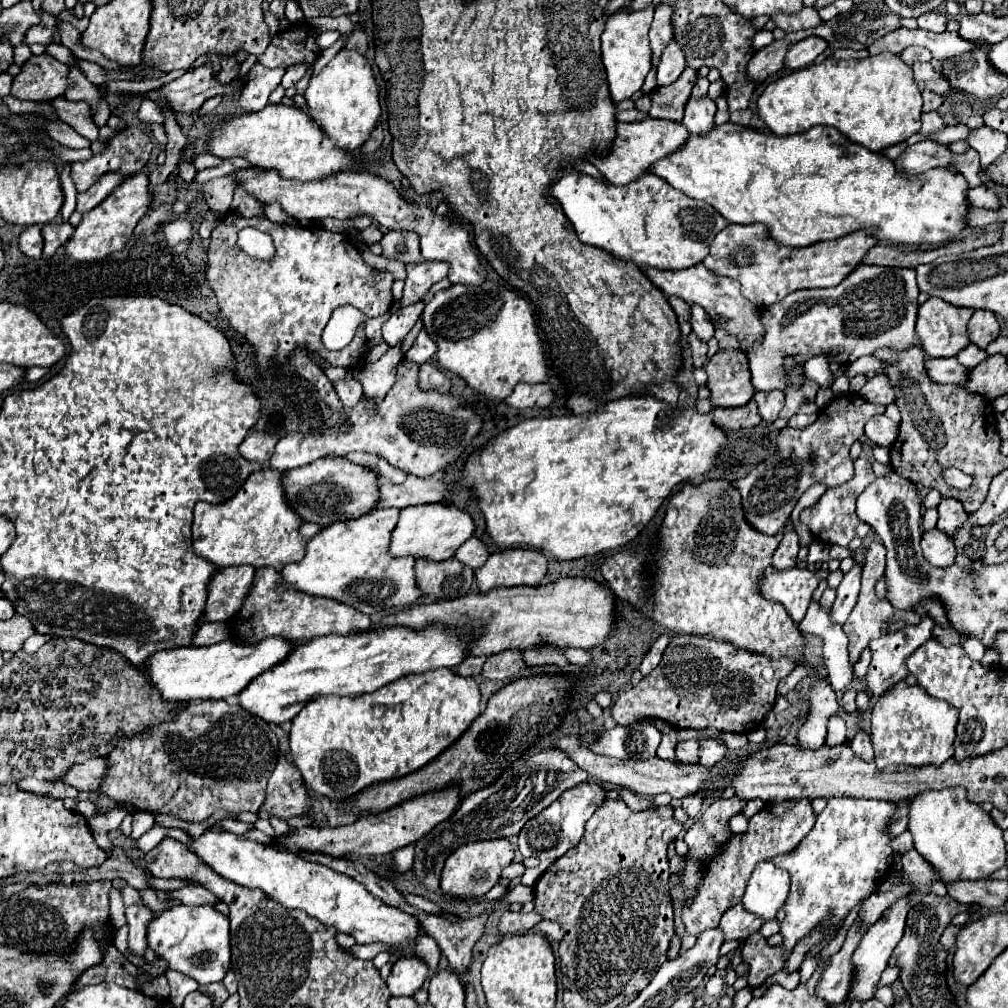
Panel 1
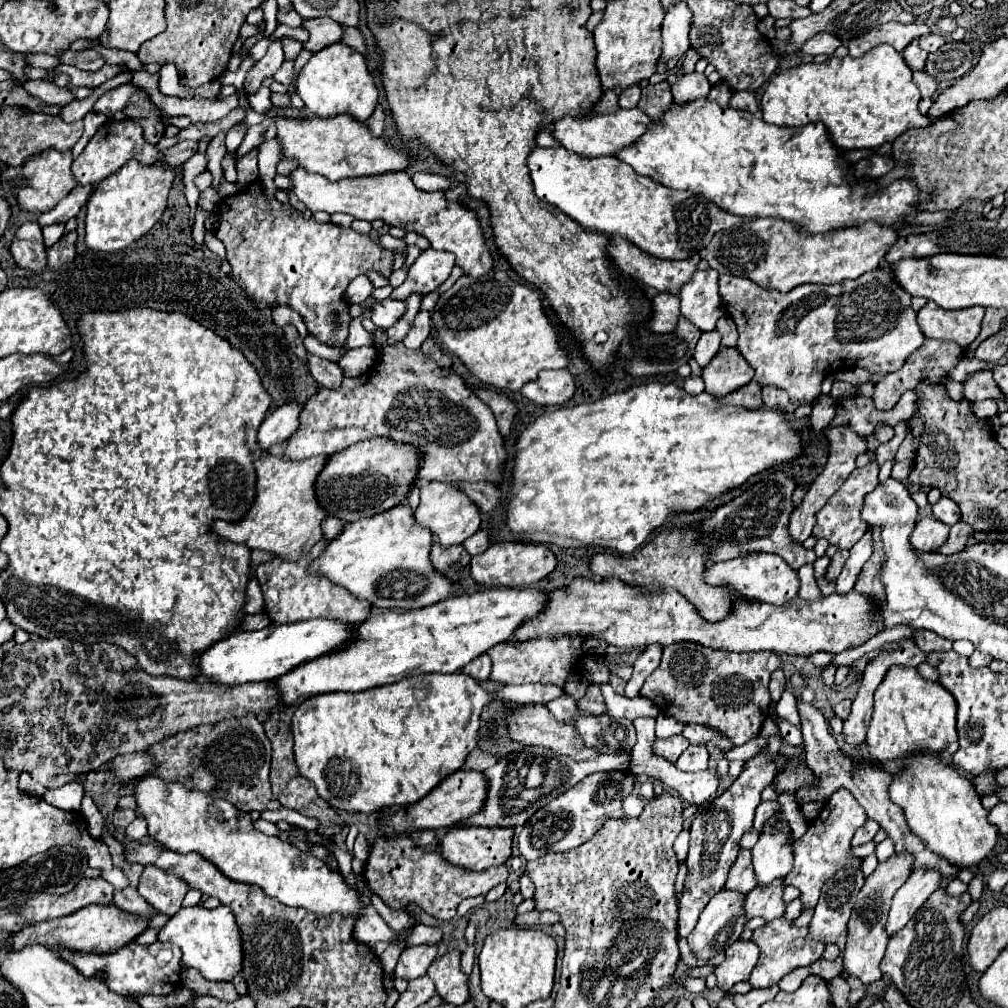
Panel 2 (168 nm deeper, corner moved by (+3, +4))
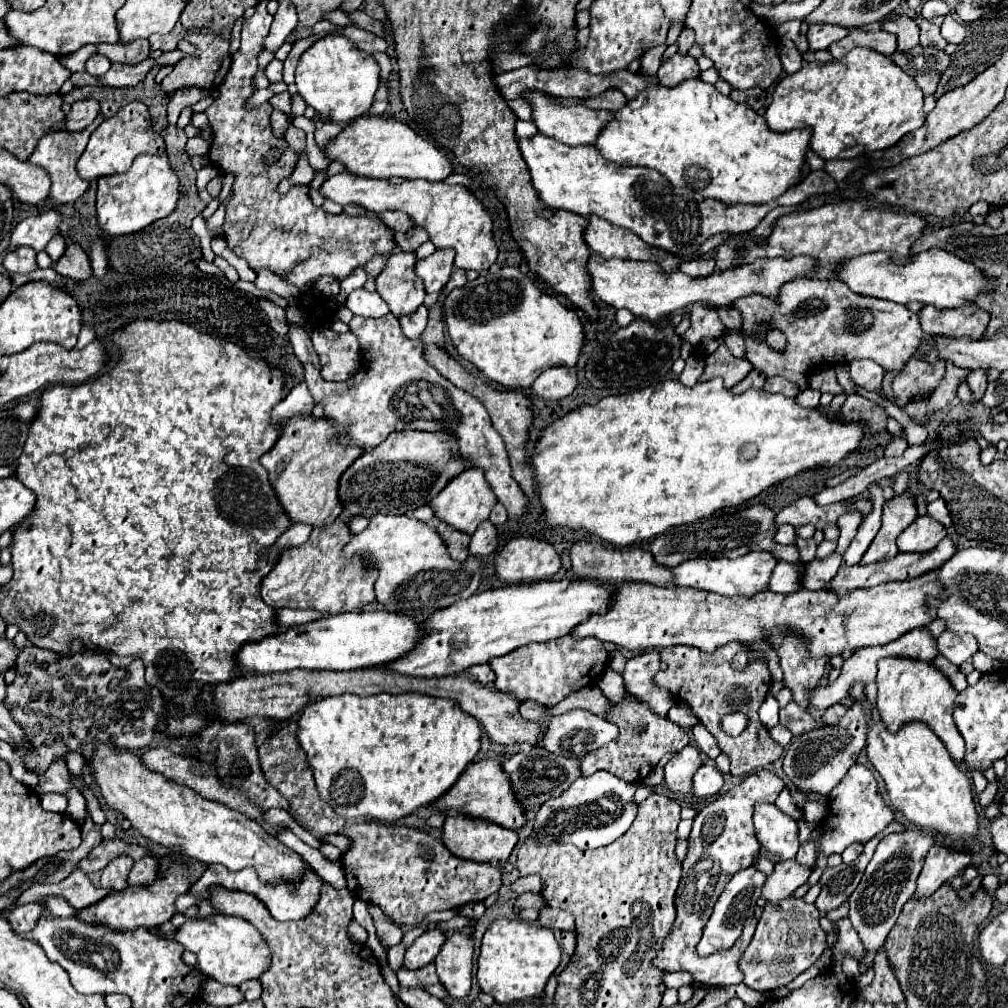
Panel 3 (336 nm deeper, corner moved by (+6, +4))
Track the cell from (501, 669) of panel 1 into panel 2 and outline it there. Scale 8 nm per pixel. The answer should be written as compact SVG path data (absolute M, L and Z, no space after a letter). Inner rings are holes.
M542 635L528 641L516 641L510 639L498 647L492 647L488 651L492 659L492 673L490 681L502 683L502 685L520 685L520 683L550 683L564 687L568 675L572 669L578 669L582 659L582 645L584 639L578 635Z

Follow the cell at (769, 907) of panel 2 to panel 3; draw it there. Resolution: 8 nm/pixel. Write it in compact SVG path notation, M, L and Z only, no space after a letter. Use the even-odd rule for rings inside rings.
M795 859L787 861L787 863L777 863L773 873L767 875L765 883L763 883L763 891L761 897L767 903L781 903L781 899L791 897L791 893L807 883L811 871L803 865L799 865Z

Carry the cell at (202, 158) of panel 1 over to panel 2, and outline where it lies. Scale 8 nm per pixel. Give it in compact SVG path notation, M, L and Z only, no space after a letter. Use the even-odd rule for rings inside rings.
M126 117L122 121L106 121L98 131L96 135L90 139L90 143L86 145L86 149L74 159L72 163L72 173L74 177L78 179L80 185L94 185L94 183L100 183L102 179L106 179L110 173L118 171L124 163L128 163L130 159L136 159L140 161L142 165L156 165L156 163L162 163L162 165L170 165L170 167L180 167L184 165L194 153L198 151L198 141L178 141L174 147L168 147L164 151L160 151L156 145L148 143L142 135L142 125L132 119L132 117Z

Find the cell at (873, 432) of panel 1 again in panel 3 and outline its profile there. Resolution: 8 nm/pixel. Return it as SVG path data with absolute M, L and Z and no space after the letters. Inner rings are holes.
M895 435L895 437L891 439L891 443L885 447L885 455L887 455L887 457L899 457L905 449L907 449L907 441L905 441L903 437L897 437L897 435Z

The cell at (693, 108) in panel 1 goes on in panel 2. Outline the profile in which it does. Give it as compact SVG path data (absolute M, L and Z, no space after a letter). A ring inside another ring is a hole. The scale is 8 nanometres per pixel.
M688 73L682 75L674 85L672 85L672 97L674 101L694 101L698 97L706 97L710 93L710 83L706 79L706 75L702 73Z

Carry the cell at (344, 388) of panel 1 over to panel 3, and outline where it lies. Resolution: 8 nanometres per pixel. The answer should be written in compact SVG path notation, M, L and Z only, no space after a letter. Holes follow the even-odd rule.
M291 325L289 331L291 331L291 333L289 333L289 341L291 341L291 345L293 345L295 355L301 359L301 363L311 363L311 365L315 365L315 367L319 369L319 359L317 359L317 355L315 355L315 349L313 349L313 345L311 345L311 339L309 339L309 335L303 331L303 327Z

